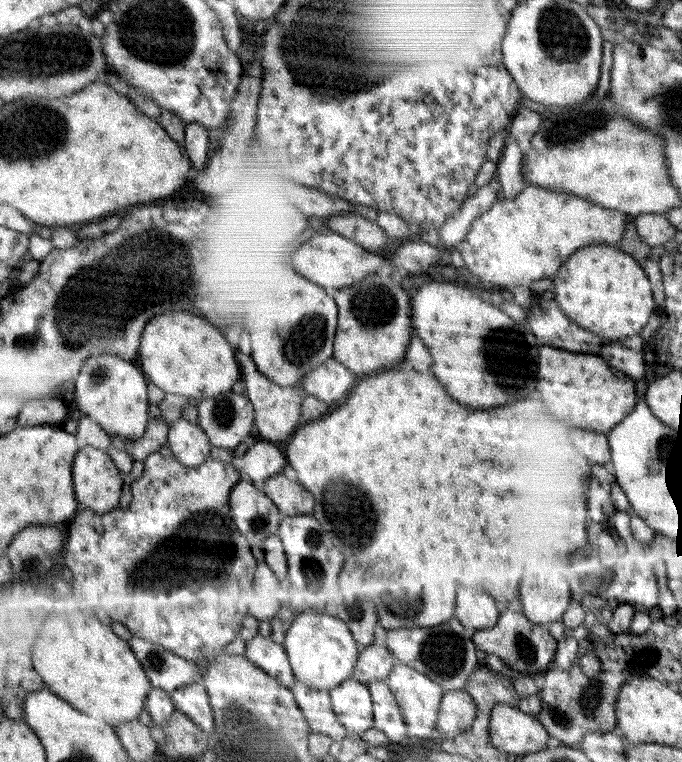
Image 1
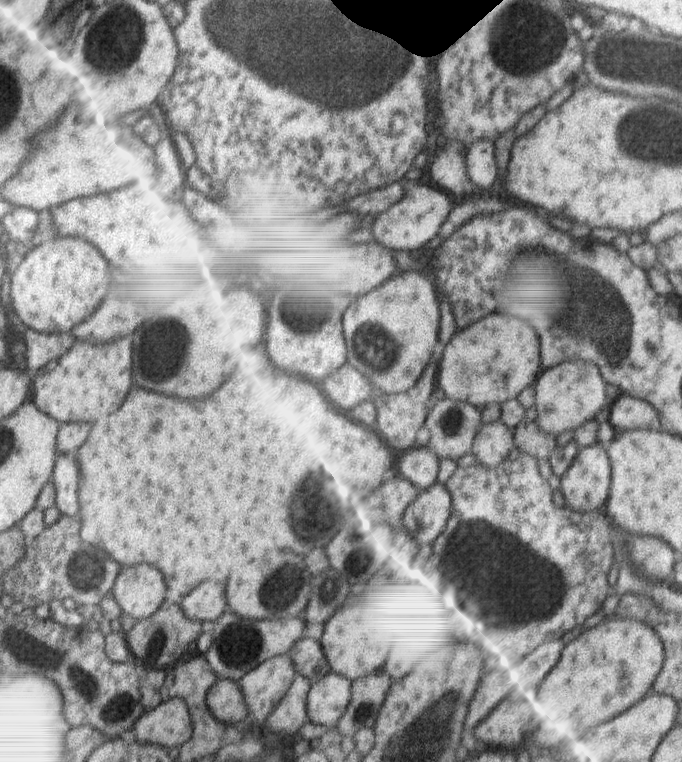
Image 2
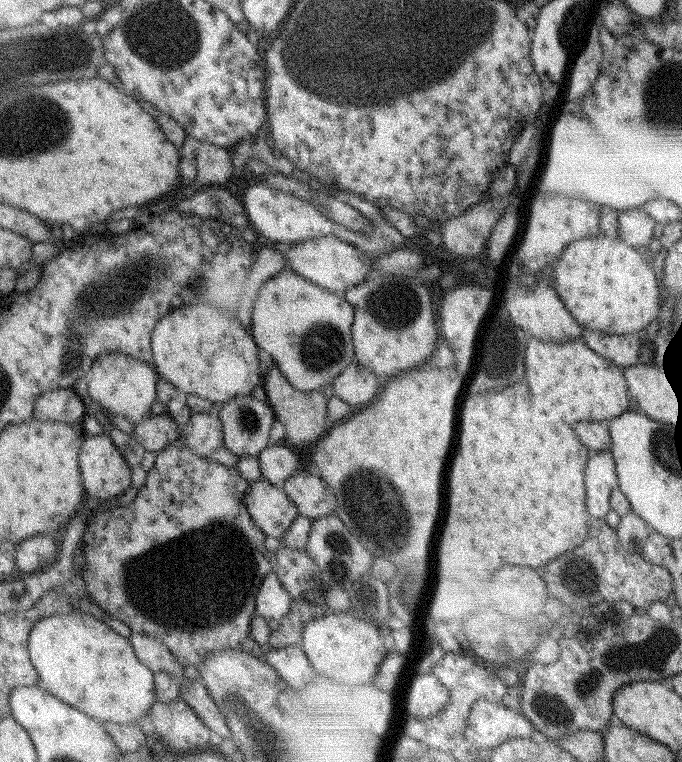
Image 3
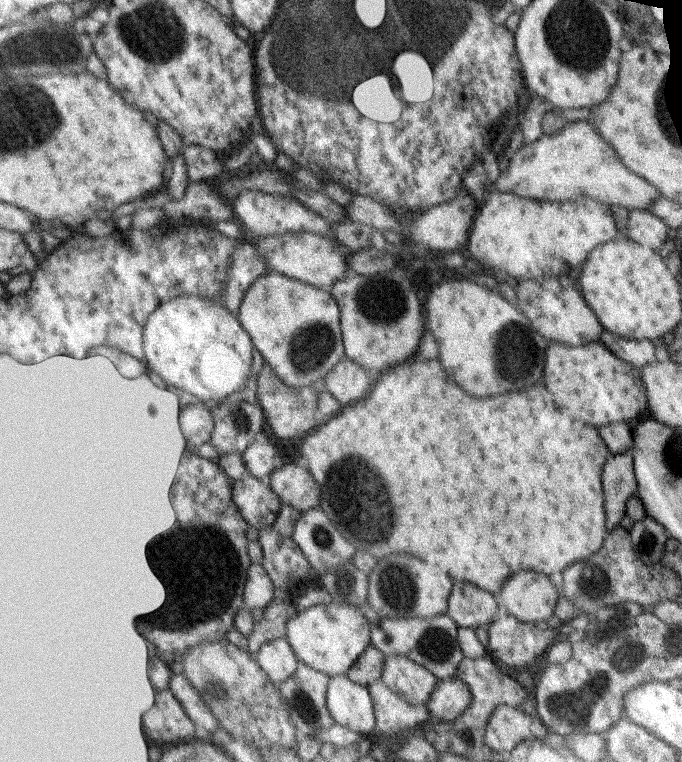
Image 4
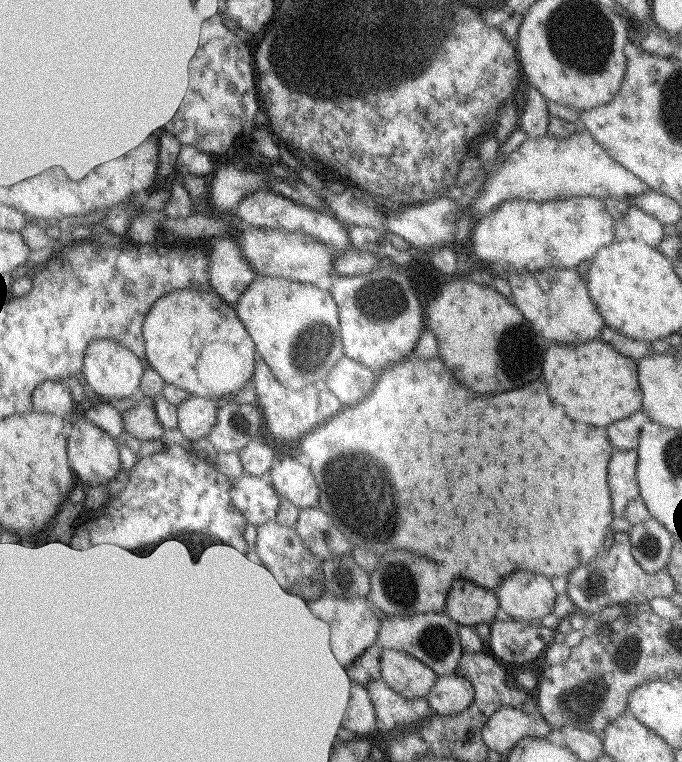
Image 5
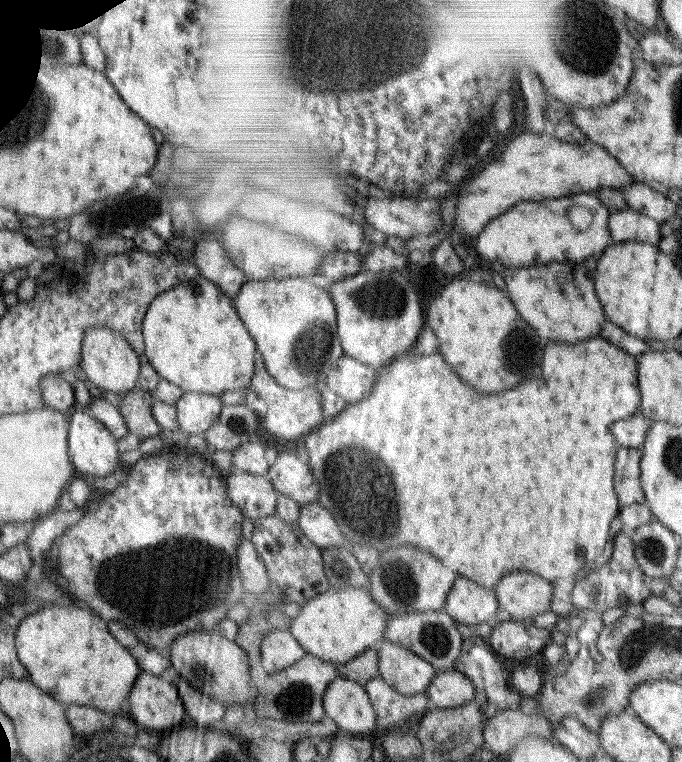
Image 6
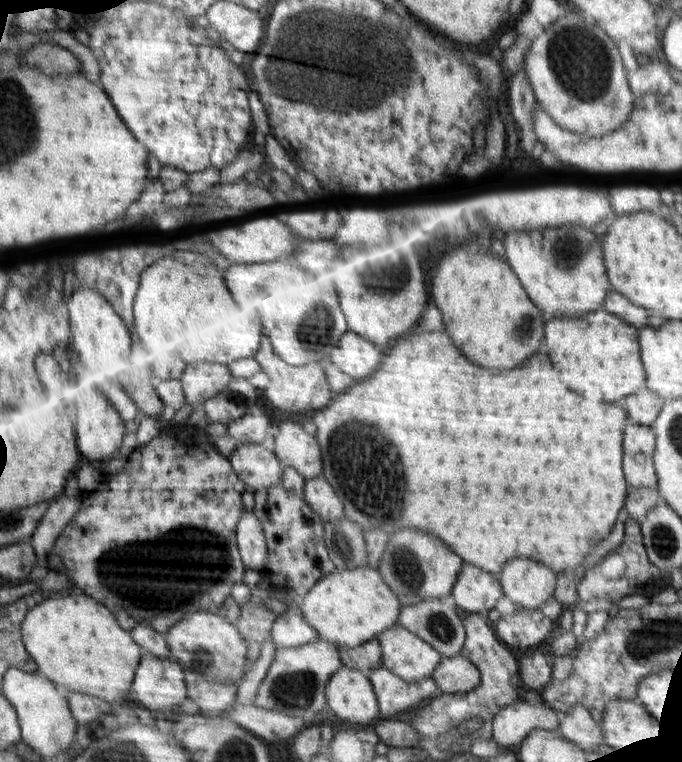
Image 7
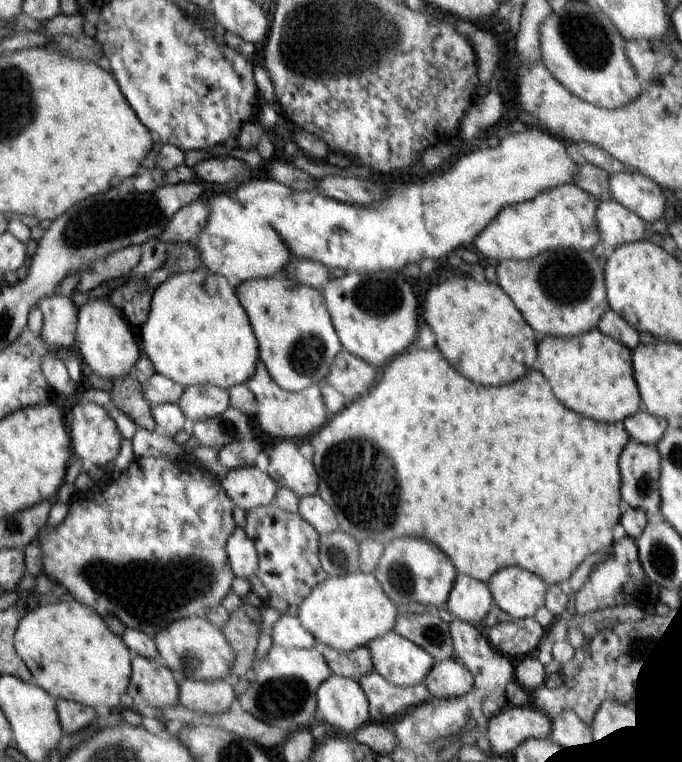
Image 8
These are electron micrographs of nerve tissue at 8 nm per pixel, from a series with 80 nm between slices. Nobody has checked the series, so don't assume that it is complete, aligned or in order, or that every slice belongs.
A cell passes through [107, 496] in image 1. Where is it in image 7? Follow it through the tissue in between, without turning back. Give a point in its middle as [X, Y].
[99, 430]

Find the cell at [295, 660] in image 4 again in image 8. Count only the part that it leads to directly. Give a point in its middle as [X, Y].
[287, 632]

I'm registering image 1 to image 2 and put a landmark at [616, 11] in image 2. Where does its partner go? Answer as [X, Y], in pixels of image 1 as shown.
[64, 5]

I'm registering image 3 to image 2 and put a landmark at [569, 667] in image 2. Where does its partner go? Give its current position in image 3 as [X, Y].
[126, 664]

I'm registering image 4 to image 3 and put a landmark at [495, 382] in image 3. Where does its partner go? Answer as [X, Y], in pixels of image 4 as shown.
[514, 387]

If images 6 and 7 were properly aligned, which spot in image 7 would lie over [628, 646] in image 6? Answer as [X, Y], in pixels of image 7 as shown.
[634, 637]

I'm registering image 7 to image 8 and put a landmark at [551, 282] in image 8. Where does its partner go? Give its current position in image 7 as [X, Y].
[555, 255]

